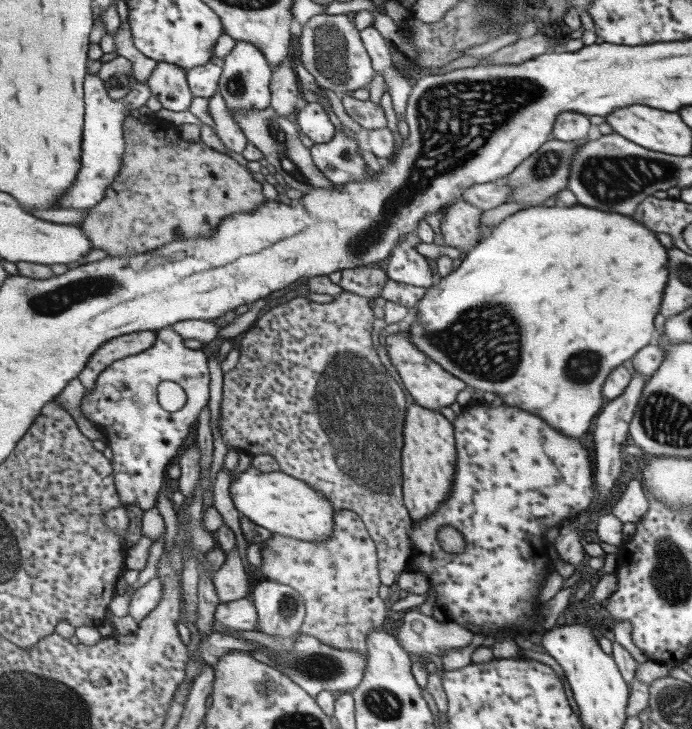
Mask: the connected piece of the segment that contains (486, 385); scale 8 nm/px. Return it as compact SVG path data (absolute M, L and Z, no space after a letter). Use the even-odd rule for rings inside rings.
M560 203L553 208L541 204L521 209L521 212L508 216L493 228L476 247L466 256L462 256L452 272L440 278L438 284L427 289L422 302L419 302L415 309L416 324L411 324L408 328L410 340L418 346L418 350L438 361L447 372L461 378L469 386L475 386L476 391L479 388L485 392L499 394L508 406L517 406L521 410L535 410L531 414L543 416L542 420L551 424L551 428L557 428L559 432L566 433L571 438L582 438L589 430L591 418L599 413L599 408L603 404L599 388L609 372L625 360L633 358L641 348L652 344L655 334L653 318L659 311L662 291L667 281L665 264L667 264L667 250L657 240L655 232L643 228L631 218L599 212L599 209L593 210L578 203L569 207Z

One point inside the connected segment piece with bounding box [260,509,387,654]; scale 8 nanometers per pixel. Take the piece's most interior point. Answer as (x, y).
(340, 579)

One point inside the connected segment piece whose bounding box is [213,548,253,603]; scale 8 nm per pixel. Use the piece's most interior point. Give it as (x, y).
(232, 582)

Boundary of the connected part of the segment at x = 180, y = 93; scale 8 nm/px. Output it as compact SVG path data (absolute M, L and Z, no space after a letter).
M160 62L146 83L150 84L152 96L173 112L188 110L195 97L188 83L187 70L172 62Z

